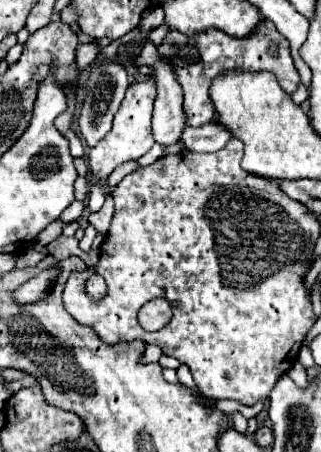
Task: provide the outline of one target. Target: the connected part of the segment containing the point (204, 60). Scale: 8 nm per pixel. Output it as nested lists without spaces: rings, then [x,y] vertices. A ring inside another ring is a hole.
[[[265,20],[265,26],[261,26],[261,34],[257,34],[257,38],[245,38],[245,42],[241,42],[241,38],[229,38],[229,34],[221,34],[221,30],[213,30],[213,28],[199,34],[191,34],[191,36],[181,34],[179,30],[169,30],[169,34],[161,42],[161,46],[157,46],[157,50],[161,58],[173,66],[177,82],[181,84],[185,92],[183,112],[187,118],[187,126],[203,126],[215,120],[213,102],[209,98],[209,84],[213,78],[217,78],[225,70],[241,70],[241,72],[267,70],[277,76],[279,86],[287,94],[291,94],[301,84],[297,68],[293,66],[293,58],[289,54],[289,40],[277,32],[271,20]],[[271,42],[279,44],[277,58],[269,56],[267,52]]]

